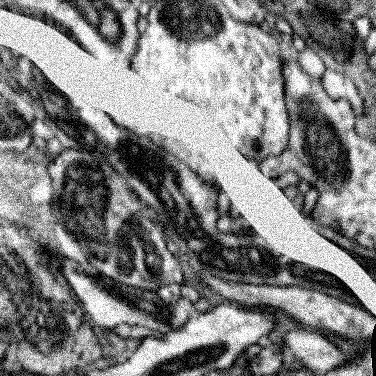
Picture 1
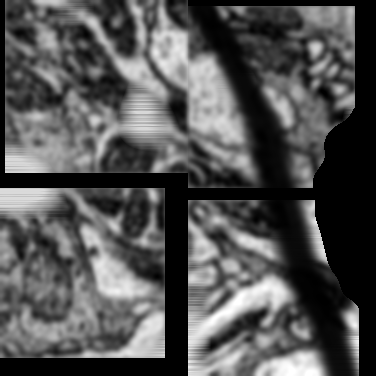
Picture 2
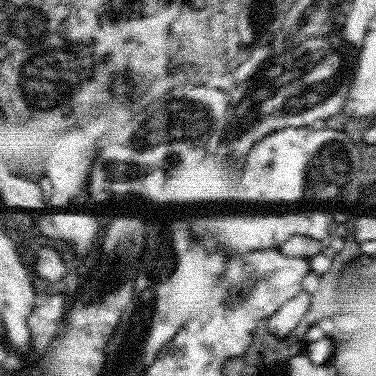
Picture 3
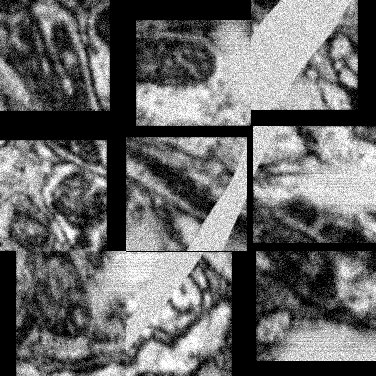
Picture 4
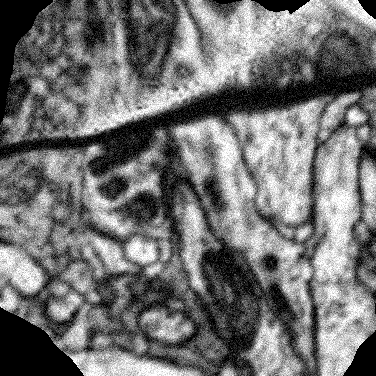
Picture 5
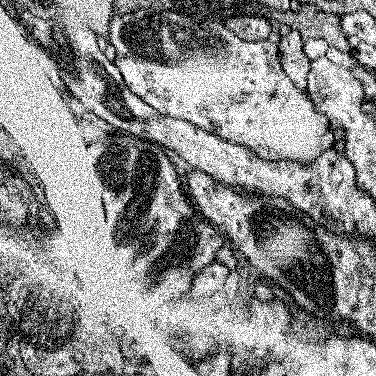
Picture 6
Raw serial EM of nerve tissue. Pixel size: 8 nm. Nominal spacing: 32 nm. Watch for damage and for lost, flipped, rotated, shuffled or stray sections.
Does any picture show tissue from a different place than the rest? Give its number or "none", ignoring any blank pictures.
none

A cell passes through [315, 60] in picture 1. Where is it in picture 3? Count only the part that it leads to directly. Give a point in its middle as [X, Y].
[310, 283]

